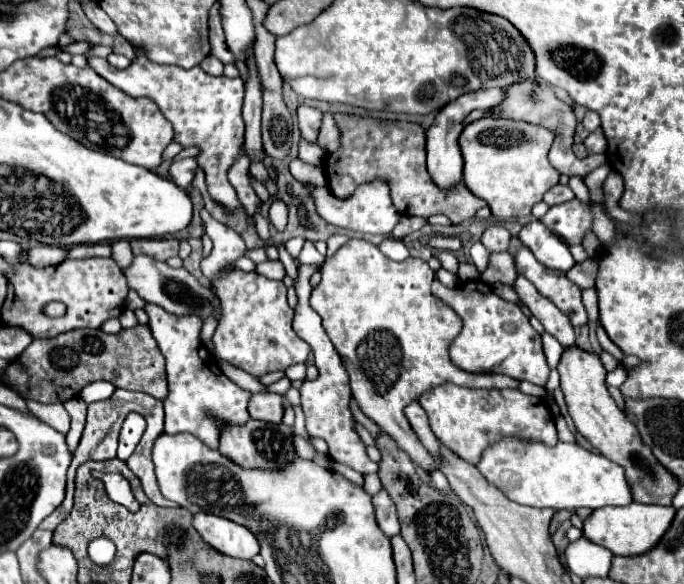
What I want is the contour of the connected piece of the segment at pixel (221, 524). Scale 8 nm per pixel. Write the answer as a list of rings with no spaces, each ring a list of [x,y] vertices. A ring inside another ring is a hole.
[[[196,513],[194,515],[194,529],[202,535],[202,539],[212,545],[216,551],[238,557],[238,559],[252,559],[260,553],[260,545],[256,535],[224,517],[210,515],[210,513]]]

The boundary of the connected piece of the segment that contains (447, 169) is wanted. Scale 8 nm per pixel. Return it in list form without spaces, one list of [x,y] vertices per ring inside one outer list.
[[[482,89],[476,93],[466,93],[466,95],[458,97],[456,101],[452,101],[450,105],[446,105],[444,109],[440,109],[440,113],[436,115],[432,127],[426,131],[426,151],[428,151],[428,173],[442,191],[454,189],[462,181],[462,153],[458,147],[462,119],[474,109],[488,109],[490,105],[500,105],[500,101],[504,101],[504,97],[506,97],[506,93],[502,93],[502,89]]]

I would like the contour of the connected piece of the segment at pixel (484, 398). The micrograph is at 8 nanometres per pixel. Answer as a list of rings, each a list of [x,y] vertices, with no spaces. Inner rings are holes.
[[[444,383],[444,385],[438,385],[436,389],[424,391],[418,403],[428,413],[430,427],[436,427],[436,437],[444,441],[448,449],[456,451],[456,455],[460,455],[462,459],[474,465],[478,463],[480,453],[488,445],[500,441],[506,435],[544,441],[546,445],[554,445],[558,441],[556,425],[546,401],[524,395],[518,389],[488,391],[488,389],[470,389],[470,387]]]

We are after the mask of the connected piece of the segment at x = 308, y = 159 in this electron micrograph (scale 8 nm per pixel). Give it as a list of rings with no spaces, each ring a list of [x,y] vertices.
[[[301,138],[298,157],[306,163],[323,167],[326,155],[318,144],[308,143],[304,138]]]

